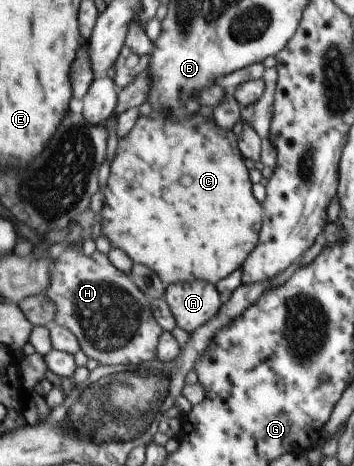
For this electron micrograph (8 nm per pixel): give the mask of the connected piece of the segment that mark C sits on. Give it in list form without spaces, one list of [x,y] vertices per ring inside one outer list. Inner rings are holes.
[[[195,113],[182,122],[175,122],[159,114],[157,117],[138,117],[129,133],[118,139],[115,158],[106,167],[103,179],[104,185],[101,192],[104,194],[104,198],[102,208],[97,215],[100,232],[107,236],[112,247],[123,250],[133,263],[151,268],[165,287],[169,284],[193,280],[203,280],[215,285],[219,279],[223,279],[229,273],[233,273],[235,269],[241,268],[246,257],[254,251],[254,247],[258,243],[258,233],[261,231],[265,210],[261,209],[262,205],[259,205],[251,195],[251,183],[247,177],[247,169],[241,161],[238,147],[235,147],[235,137],[232,132],[221,129],[212,119],[202,116],[200,113]]]

